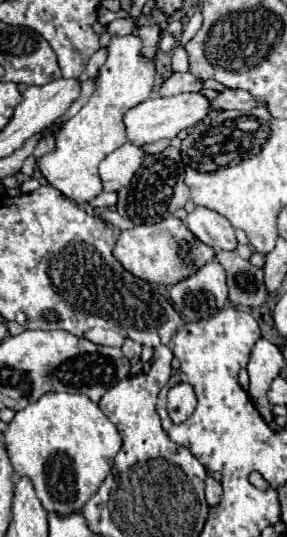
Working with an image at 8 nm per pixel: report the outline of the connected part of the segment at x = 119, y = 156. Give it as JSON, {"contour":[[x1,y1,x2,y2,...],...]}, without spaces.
{"contour":[[129,141,111,155,107,155,99,165,99,175,103,179,105,191,119,191,121,187,129,185,131,177,141,167,143,159,145,159,143,149]]}

